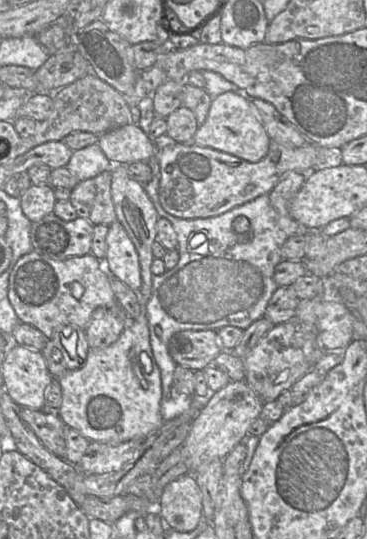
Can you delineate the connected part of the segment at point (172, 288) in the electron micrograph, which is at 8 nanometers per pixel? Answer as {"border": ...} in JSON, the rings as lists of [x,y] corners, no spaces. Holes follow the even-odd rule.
{"border":[[[268,194],[237,206],[217,217],[181,219],[169,215],[178,238],[177,250],[180,254],[177,265],[161,275],[153,275],[151,296],[146,306],[146,316],[150,334],[150,345],[156,364],[160,370],[162,397],[160,413],[164,421],[174,419],[192,406],[193,396],[180,393],[173,383],[173,373],[177,366],[169,354],[170,338],[185,330],[219,330],[233,326],[245,331],[250,325],[265,315],[268,303],[279,287],[274,280],[275,267],[283,260],[281,249],[285,241],[295,235],[305,235],[309,229],[295,221],[292,217],[281,216],[271,205]],[[244,216],[250,221],[250,230],[240,234],[234,230],[234,221]],[[204,232],[206,242],[190,248],[191,233]]]}

